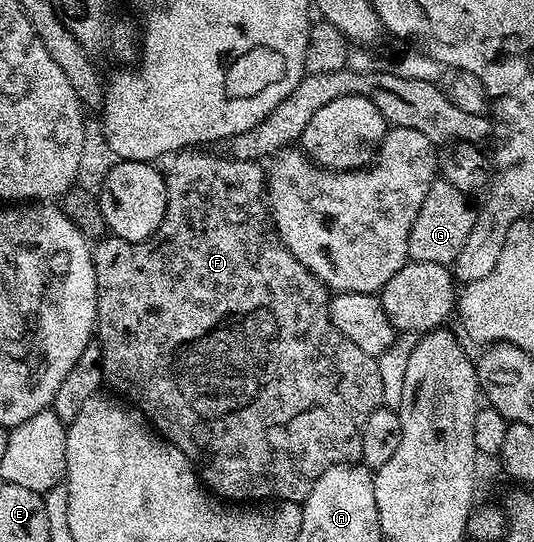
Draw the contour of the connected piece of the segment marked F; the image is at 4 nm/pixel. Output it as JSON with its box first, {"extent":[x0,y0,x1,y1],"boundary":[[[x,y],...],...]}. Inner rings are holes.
{"extent":[92,148,383,504],"boundary":[[[190,148],[180,151],[172,155],[169,170],[164,171],[165,187],[167,188],[167,208],[163,220],[159,224],[156,234],[152,234],[146,242],[128,242],[122,238],[114,238],[105,236],[98,246],[92,247],[93,251],[93,267],[95,268],[95,284],[97,285],[97,320],[95,338],[101,348],[101,373],[104,381],[110,391],[116,392],[118,395],[124,396],[130,403],[140,410],[152,423],[153,429],[168,442],[174,442],[180,450],[188,456],[189,461],[193,463],[196,471],[201,476],[201,481],[216,497],[222,500],[232,500],[237,504],[253,504],[258,500],[280,500],[282,502],[299,502],[304,503],[305,497],[311,492],[311,488],[315,484],[315,480],[319,480],[319,476],[323,476],[323,472],[327,472],[327,468],[332,466],[343,466],[353,464],[360,459],[363,452],[363,424],[367,424],[367,416],[371,416],[371,412],[375,412],[383,404],[383,379],[379,376],[379,368],[377,367],[377,359],[374,355],[363,352],[363,348],[359,348],[359,344],[355,344],[351,340],[347,340],[347,336],[343,336],[343,332],[339,332],[339,328],[335,328],[335,324],[331,324],[331,316],[329,315],[329,299],[331,291],[329,287],[323,285],[317,277],[311,272],[307,272],[307,268],[303,268],[303,264],[299,264],[299,260],[295,260],[295,256],[291,256],[291,252],[281,242],[281,238],[277,234],[277,230],[273,227],[269,217],[269,208],[267,205],[267,174],[262,167],[255,162],[247,160],[239,160],[231,158],[224,153],[221,154],[204,154],[206,151],[201,148]]]}

